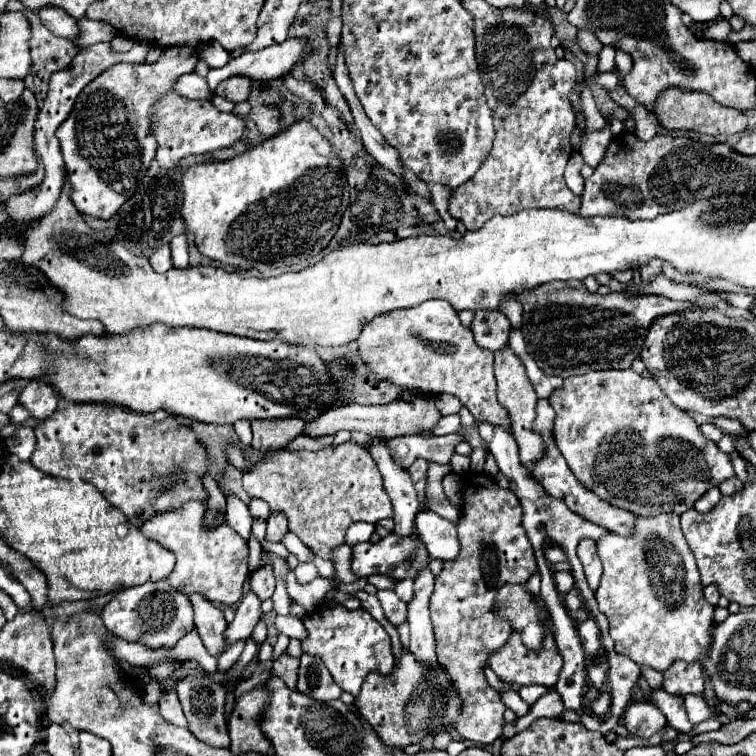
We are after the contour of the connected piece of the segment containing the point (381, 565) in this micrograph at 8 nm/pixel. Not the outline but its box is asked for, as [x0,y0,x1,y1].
[352,532,430,580]

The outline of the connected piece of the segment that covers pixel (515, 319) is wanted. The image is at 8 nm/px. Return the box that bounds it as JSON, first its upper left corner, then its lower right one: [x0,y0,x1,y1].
[500,296,522,328]

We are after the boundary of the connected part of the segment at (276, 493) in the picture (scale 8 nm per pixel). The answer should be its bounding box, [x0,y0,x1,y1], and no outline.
[244,442,392,560]

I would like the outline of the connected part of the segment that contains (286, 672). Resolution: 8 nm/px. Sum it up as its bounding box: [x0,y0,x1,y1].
[272,654,300,688]

